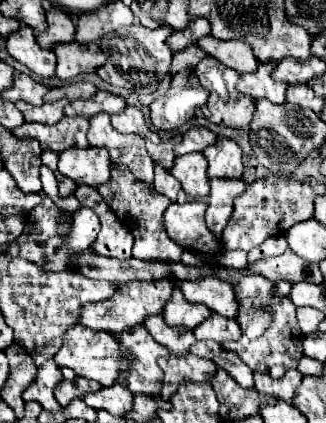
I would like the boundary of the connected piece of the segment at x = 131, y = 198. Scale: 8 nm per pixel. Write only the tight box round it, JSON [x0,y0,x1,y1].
[98,164,180,260]

